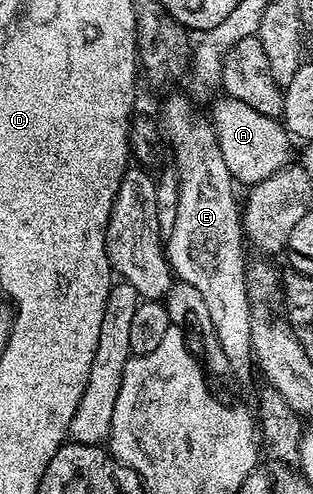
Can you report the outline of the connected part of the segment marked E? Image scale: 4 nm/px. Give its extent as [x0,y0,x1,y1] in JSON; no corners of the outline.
[163,93,253,381]

